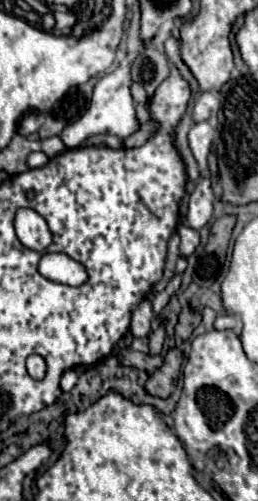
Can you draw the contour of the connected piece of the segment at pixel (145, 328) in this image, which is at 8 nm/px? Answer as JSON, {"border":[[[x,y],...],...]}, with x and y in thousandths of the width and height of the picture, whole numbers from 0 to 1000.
{"border":[[[578,589],[523,621],[508,633],[508,665],[523,673],[562,673],[585,661],[585,641],[593,641],[593,621],[585,621],[585,597],[593,589]]]}

